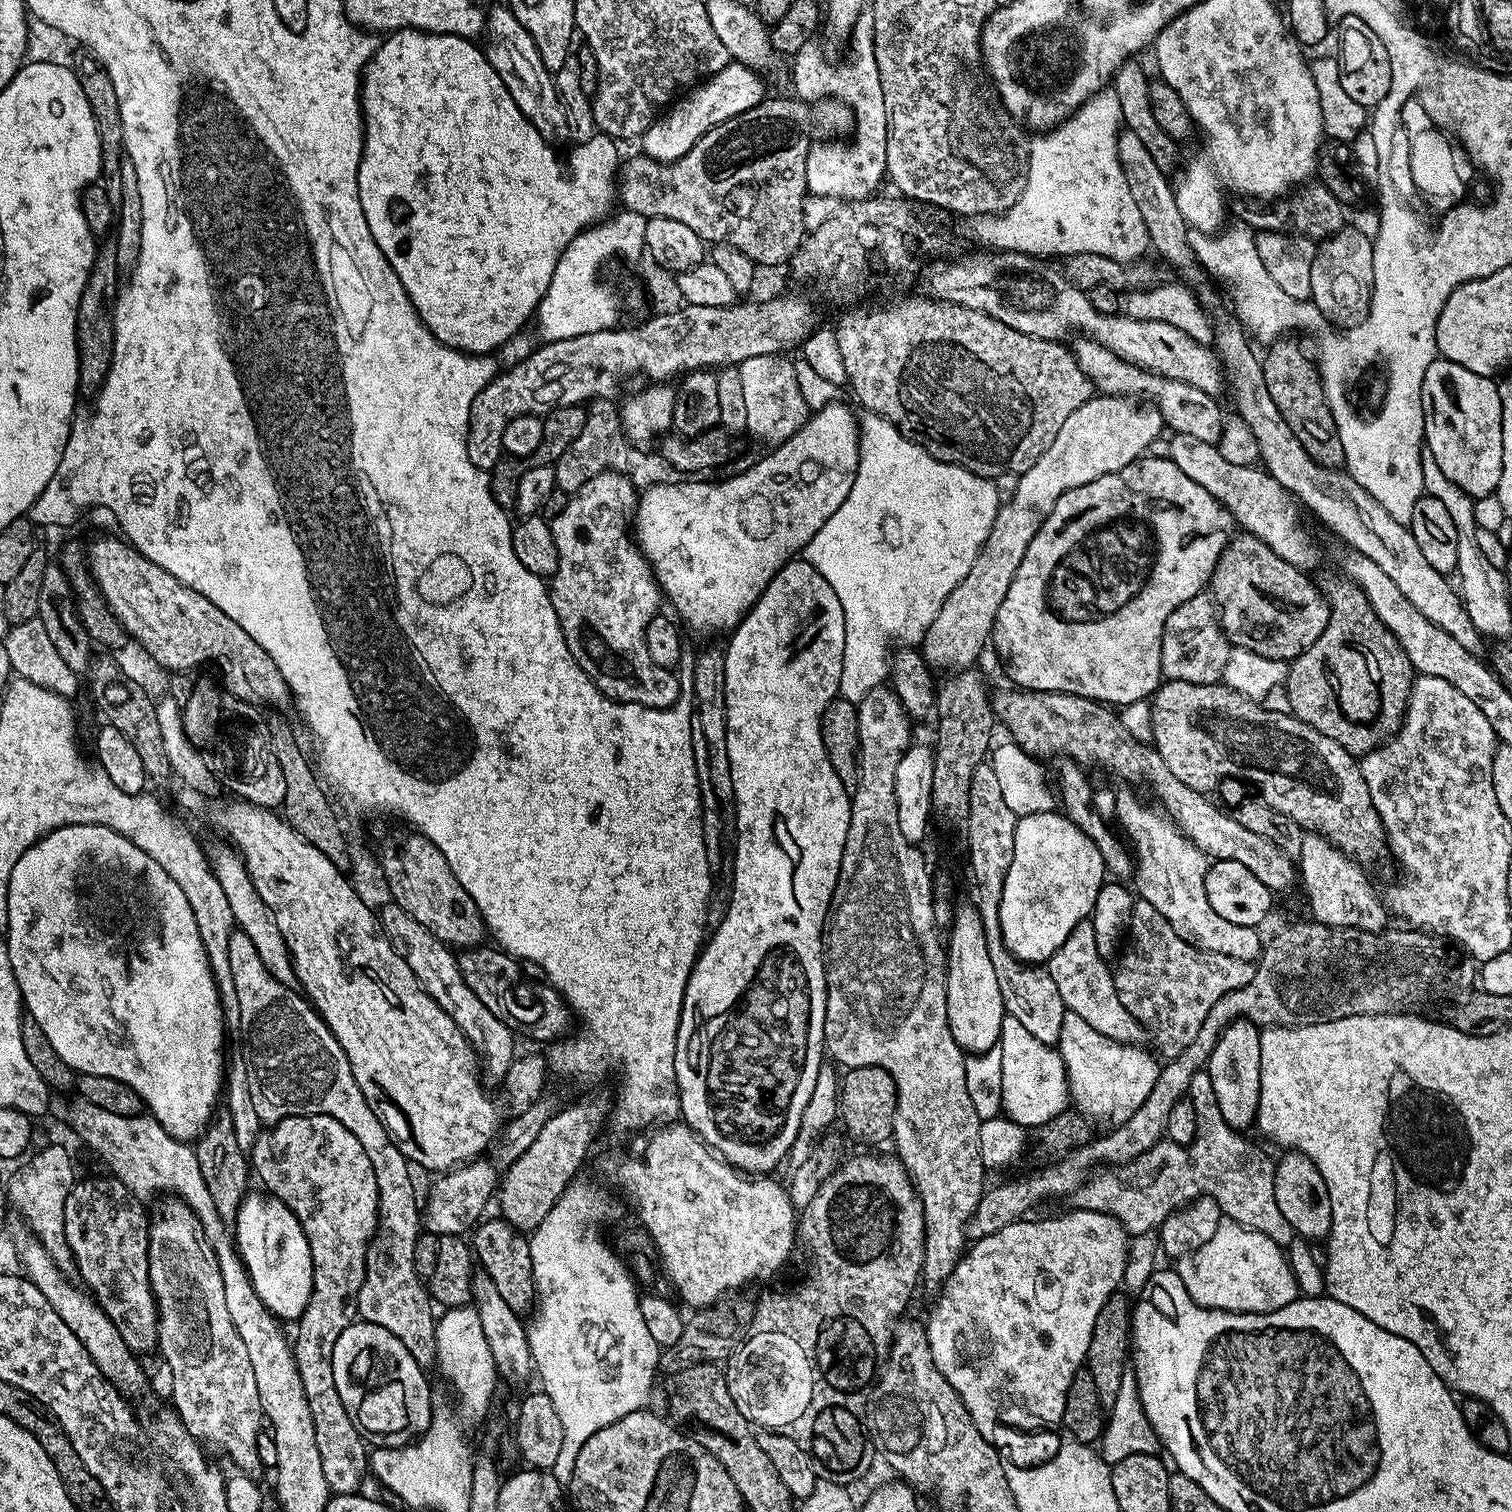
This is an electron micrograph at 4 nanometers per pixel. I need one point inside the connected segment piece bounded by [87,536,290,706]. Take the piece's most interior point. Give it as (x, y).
(171, 621)

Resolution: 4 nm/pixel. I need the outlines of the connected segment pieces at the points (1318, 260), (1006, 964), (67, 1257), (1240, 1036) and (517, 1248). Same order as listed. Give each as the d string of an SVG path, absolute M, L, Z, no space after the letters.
M1349 226L1339 228L1333 236L1319 241L1316 257L1310 266L1310 290L1312 291L1310 299L1318 311L1324 315L1324 319L1333 325L1351 325L1368 313L1368 307L1372 301L1372 291L1374 290L1373 243L1372 238L1360 234L1358 230Z
M996 922L984 925L984 935L988 938L990 962L994 962L994 974L998 974L998 986L1002 990L1002 1002L1005 1013L1011 1019L1022 1022L1040 1044L1059 1045L1060 1035L1066 1030L1064 1016L1066 1009L1062 1002L1062 994L1058 994L1058 986L1054 986L1054 978L1050 978L1047 967L1023 964L1008 953L1004 941L1000 939L1000 926Z
M55 1142L49 1143L35 1154L37 1156L29 1155L19 1165L21 1168L13 1174L12 1181L6 1185L6 1191L11 1207L21 1212L17 1213L46 1246L46 1250L56 1259L57 1264L68 1266L73 1263L73 1259L64 1233L64 1203L68 1201L68 1190L74 1183L72 1160L68 1157L67 1150L59 1148Z
M1239 1018L1225 1025L1208 1059L1207 1072L1213 1083L1222 1118L1237 1132L1247 1131L1255 1123L1261 1094L1261 1029Z
M503 1218L487 1220L476 1224L470 1236L470 1247L475 1259L483 1271L488 1272L490 1278L494 1278L498 1294L502 1294L502 1299L506 1301L506 1306L510 1306L510 1310L521 1314L531 1313L536 1304L536 1283L528 1245L529 1237Z

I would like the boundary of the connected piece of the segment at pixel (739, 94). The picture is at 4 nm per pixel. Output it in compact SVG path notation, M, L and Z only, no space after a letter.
M730 62L722 70L712 73L699 87L692 90L697 92L689 91L684 94L689 96L681 95L645 130L642 137L643 155L649 156L651 160L661 160L664 164L672 164L678 158L682 158L700 141L702 134L758 106L760 101L765 99L766 92L764 92L764 84L760 81L760 76L761 73L757 69L735 62Z

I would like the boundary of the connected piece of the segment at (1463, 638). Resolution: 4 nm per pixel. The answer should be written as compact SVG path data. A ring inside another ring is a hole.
M1229 314L1224 321L1219 321L1214 332L1214 347L1216 354L1224 365L1224 375L1230 381L1230 396L1236 403L1235 415L1244 419L1250 426L1250 434L1258 438L1260 459L1265 472L1273 476L1278 483L1292 493L1305 509L1308 508L1330 528L1340 540L1345 540L1351 551L1360 552L1402 594L1406 594L1413 606L1418 609L1431 624L1446 630L1458 646L1467 652L1479 653L1482 635L1467 616L1461 593L1455 587L1448 585L1449 577L1443 572L1434 570L1430 562L1422 554L1418 542L1414 542L1414 534L1409 525L1398 522L1347 471L1340 468L1324 468L1302 446L1300 435L1290 430L1290 422L1282 418L1278 406L1274 406L1274 398L1270 398L1270 390L1266 390L1264 365L1259 355L1252 353L1253 341L1243 324L1235 315ZM1249 340L1249 341L1248 341ZM1308 507L1308 508L1307 508Z

